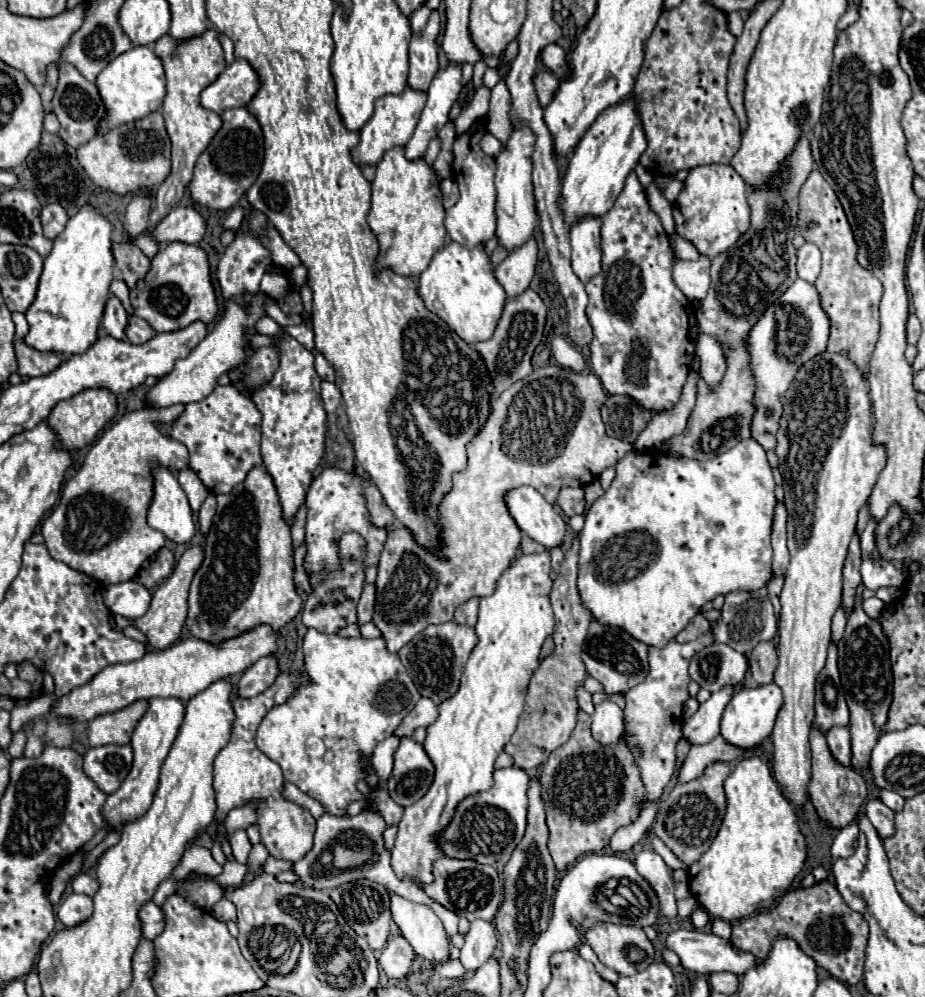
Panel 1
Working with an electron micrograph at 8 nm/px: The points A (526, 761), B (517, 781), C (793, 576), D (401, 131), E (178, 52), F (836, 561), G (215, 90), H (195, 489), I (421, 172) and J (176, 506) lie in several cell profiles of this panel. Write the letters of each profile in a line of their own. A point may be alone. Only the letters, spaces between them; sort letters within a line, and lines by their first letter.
A
B
C F
D
E
G
H
I
J

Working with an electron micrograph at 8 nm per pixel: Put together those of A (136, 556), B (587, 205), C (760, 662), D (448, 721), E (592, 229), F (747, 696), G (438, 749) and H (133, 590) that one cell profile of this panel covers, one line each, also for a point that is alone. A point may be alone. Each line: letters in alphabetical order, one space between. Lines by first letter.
A
B
C
D G
E
F
H

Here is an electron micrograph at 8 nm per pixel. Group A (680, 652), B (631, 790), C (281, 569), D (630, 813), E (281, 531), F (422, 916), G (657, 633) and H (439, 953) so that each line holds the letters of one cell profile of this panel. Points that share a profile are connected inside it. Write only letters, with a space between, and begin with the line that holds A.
A
B D
C E
F H
G

